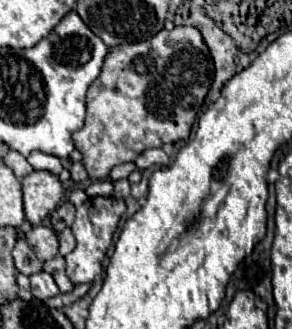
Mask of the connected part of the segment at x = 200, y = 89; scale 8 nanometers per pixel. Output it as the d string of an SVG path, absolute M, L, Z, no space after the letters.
M191 25L173 31L161 29L147 41L113 47L105 57L101 75L87 91L85 125L73 133L87 175L107 179L115 165L135 161L149 147L187 141L213 77L215 65L209 47L199 29Z

